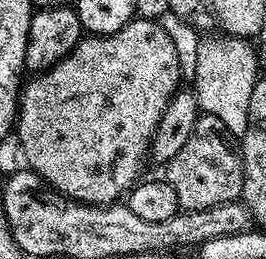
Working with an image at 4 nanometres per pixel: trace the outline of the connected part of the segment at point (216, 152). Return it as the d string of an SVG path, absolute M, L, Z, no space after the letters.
M200 113L193 128L193 136L189 136L189 140L185 140L185 148L181 148L181 152L177 152L177 156L173 156L173 160L166 163L165 170L165 180L173 184L183 210L204 210L213 208L213 204L234 202L243 192L243 155L240 147L236 139L228 134L225 124L207 113Z

